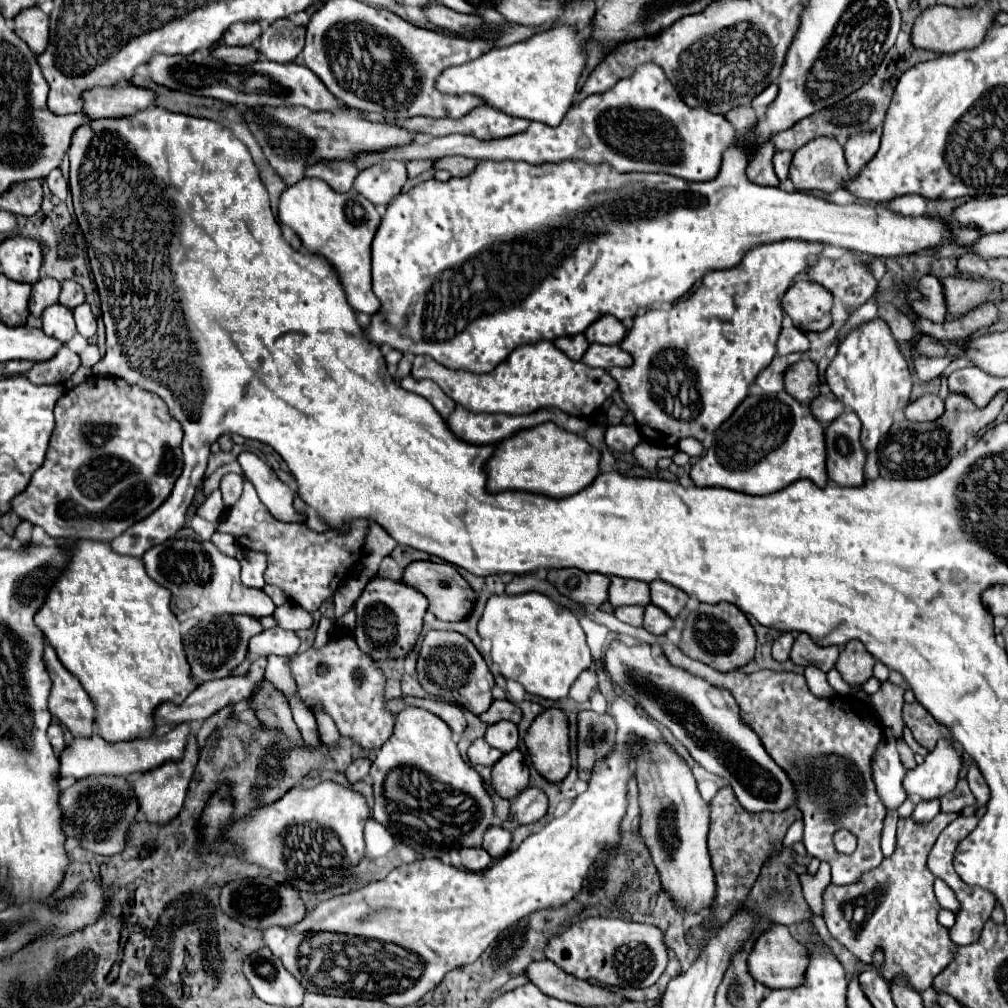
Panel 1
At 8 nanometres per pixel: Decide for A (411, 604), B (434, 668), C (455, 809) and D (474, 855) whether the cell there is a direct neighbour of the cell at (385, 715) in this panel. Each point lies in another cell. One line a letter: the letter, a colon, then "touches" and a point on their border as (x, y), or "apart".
A: touches (364, 651)
B: apart
C: touches (390, 736)
D: apart

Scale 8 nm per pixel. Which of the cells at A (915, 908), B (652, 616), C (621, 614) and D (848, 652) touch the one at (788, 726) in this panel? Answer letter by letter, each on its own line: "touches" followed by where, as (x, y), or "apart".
A: touches (859, 877)
B: touches (650, 632)
C: touches (624, 622)
D: apart

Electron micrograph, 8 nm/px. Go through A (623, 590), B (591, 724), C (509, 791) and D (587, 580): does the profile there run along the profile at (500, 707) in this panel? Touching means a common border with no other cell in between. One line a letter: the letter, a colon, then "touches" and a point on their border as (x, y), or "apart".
A: apart
B: apart
C: apart
D: apart

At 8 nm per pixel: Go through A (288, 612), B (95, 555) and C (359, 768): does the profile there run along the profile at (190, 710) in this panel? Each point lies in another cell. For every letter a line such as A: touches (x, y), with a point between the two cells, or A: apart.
A: apart
B: touches (172, 703)
C: apart

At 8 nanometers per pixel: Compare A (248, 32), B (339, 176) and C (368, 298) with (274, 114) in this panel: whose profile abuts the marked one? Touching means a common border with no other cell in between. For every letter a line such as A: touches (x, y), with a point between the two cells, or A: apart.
A: apart
B: touches (327, 161)
C: touches (296, 183)

